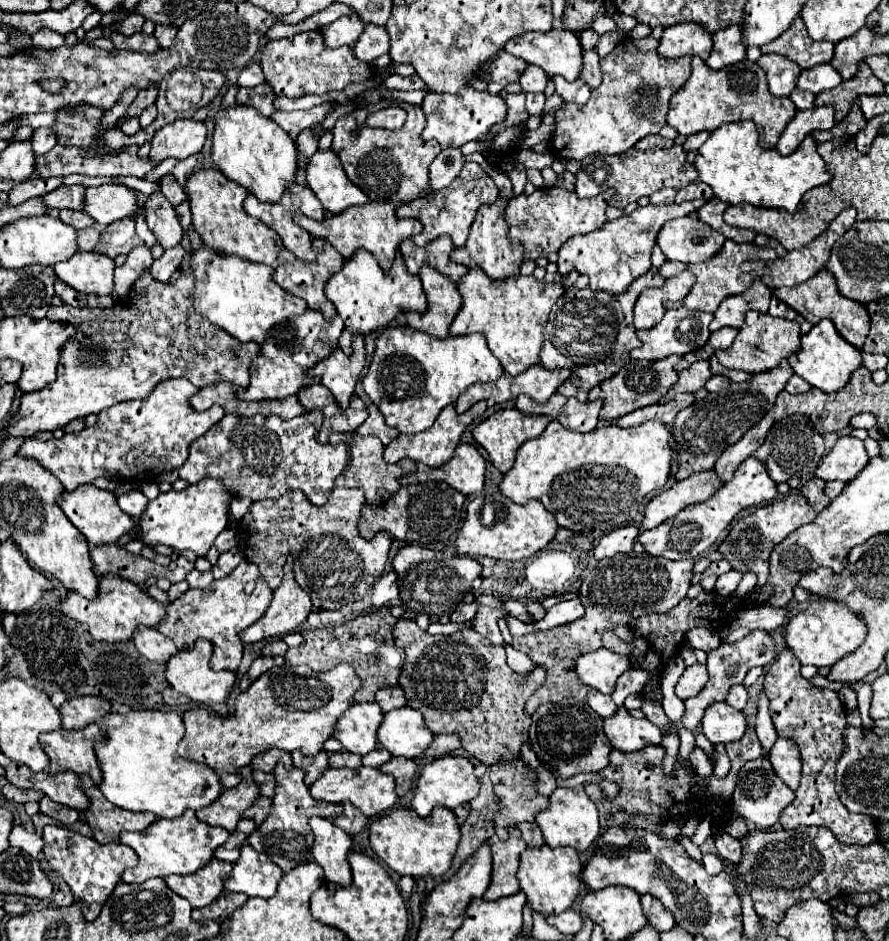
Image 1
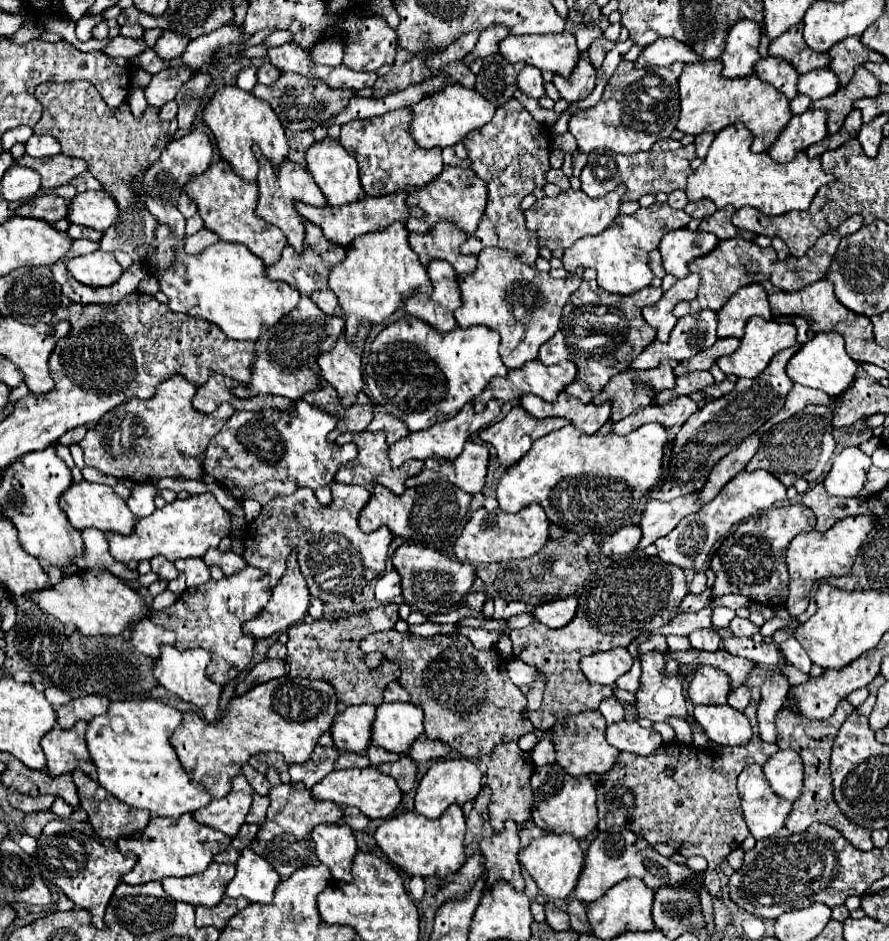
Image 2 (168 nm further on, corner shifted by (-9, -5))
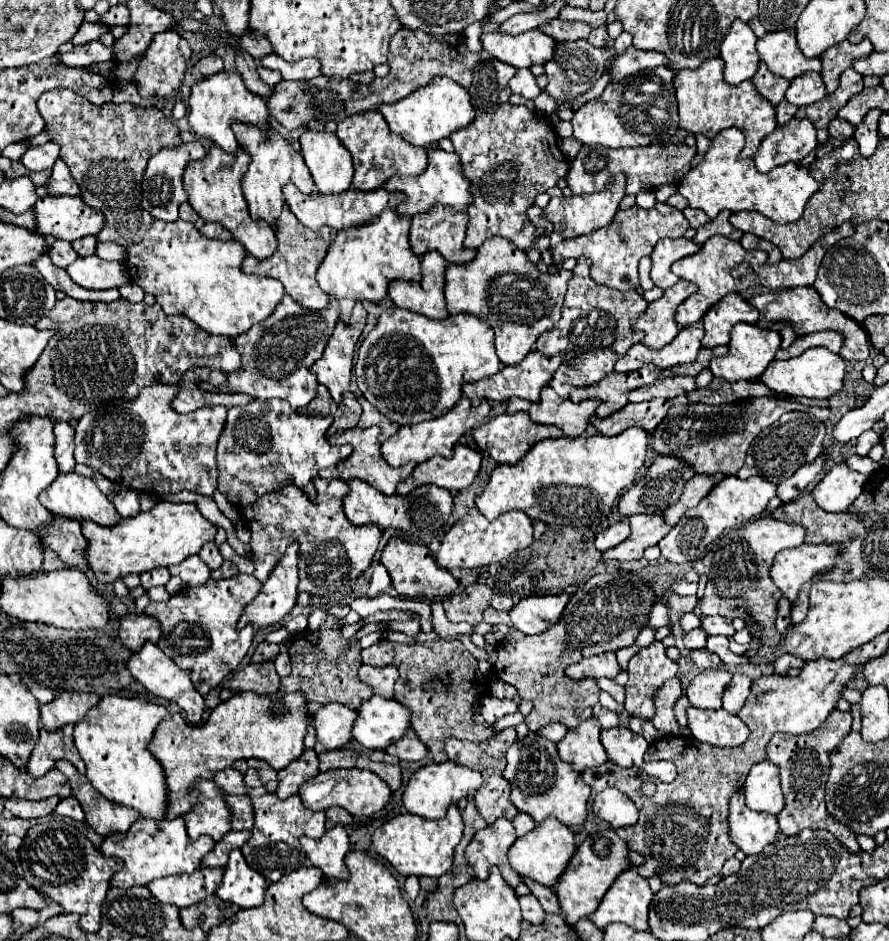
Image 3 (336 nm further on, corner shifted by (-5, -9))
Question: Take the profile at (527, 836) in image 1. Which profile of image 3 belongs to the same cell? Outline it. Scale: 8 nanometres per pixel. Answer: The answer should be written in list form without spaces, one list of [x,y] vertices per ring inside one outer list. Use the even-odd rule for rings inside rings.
[[[519,812],[519,814],[513,818],[513,826],[515,826],[515,830],[517,830],[517,836],[523,836],[523,834],[527,834],[527,832],[533,830],[535,822],[531,820],[531,816]]]

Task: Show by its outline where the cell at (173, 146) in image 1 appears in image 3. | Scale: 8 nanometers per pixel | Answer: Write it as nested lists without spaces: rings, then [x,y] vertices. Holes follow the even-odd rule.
[[[199,140],[189,142],[189,144],[181,144],[175,148],[163,148],[159,150],[147,164],[145,176],[143,176],[143,208],[147,212],[151,212],[153,218],[157,220],[165,220],[165,222],[173,222],[177,220],[177,208],[179,204],[187,202],[187,192],[183,188],[183,172],[189,160],[199,160],[199,156],[203,158],[207,152],[201,146]]]

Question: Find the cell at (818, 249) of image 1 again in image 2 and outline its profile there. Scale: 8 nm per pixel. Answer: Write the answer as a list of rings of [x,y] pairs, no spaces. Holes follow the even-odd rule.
[[[853,214],[835,230],[823,234],[815,242],[815,246],[807,250],[805,256],[801,258],[789,256],[783,262],[775,262],[775,268],[771,272],[771,284],[785,292],[797,292],[817,280],[823,280],[827,276],[833,252],[837,250],[841,238],[857,232],[861,226],[863,226],[861,218]]]

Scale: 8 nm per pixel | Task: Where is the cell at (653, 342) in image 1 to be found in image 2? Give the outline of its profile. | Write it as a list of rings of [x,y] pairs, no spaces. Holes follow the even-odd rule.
[[[701,310],[697,314],[689,314],[687,318],[679,318],[667,342],[655,340],[647,350],[643,350],[633,362],[631,368],[647,370],[659,366],[663,360],[687,360],[697,352],[713,346],[717,342],[717,312]]]

